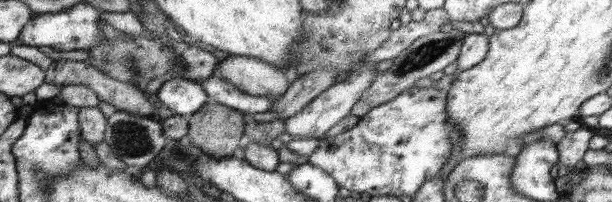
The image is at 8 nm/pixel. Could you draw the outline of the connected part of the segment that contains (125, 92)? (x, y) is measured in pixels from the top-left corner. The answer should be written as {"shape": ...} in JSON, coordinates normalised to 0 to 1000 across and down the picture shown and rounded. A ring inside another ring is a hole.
{"shape":[[[113,292],[87,302],[77,347],[75,406],[78,416],[93,421],[93,431],[119,416],[134,421],[152,446],[165,500],[172,500],[185,520],[191,550],[208,550],[211,564],[221,564],[222,574],[257,584],[258,540],[253,535],[253,515],[250,515],[250,505],[234,465],[230,441],[222,436],[219,421],[201,411],[188,386],[178,381],[175,361],[145,322],[145,307],[119,307],[119,297]]]}

